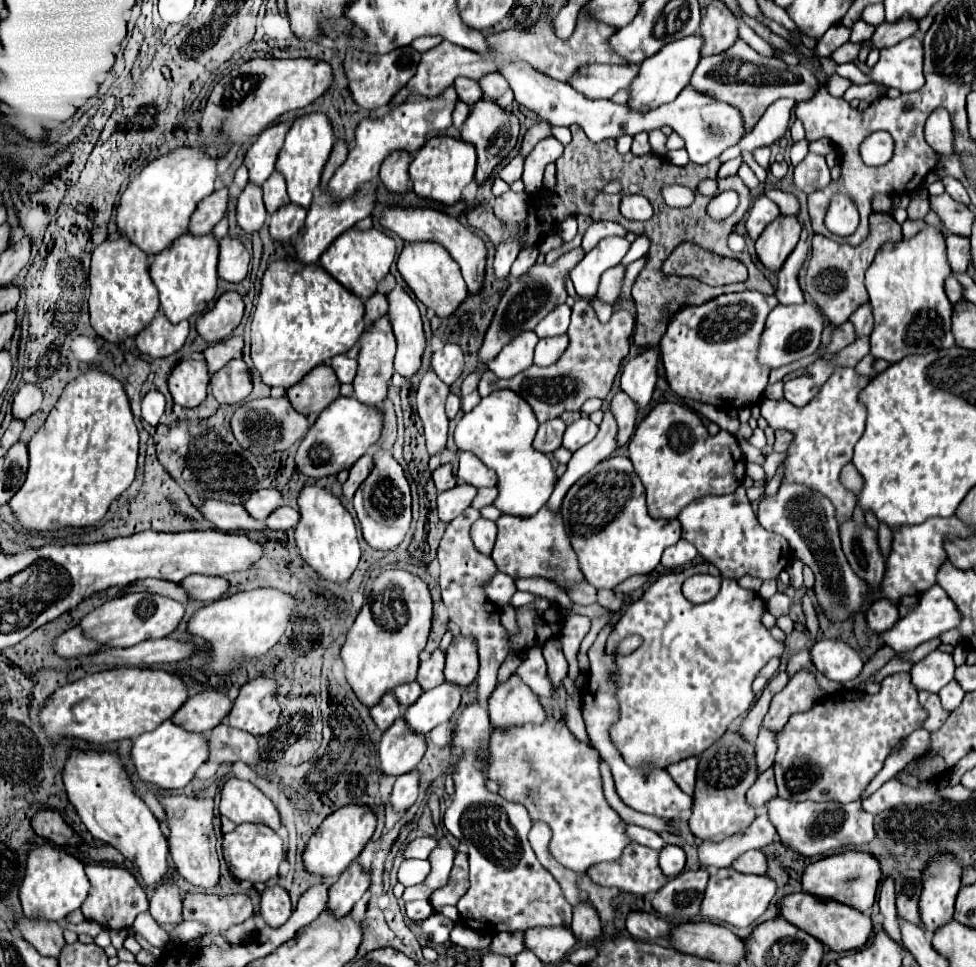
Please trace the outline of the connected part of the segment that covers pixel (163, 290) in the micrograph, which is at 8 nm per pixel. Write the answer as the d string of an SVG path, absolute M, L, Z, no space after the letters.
M185 233L185 237L173 241L173 247L167 247L163 253L151 257L149 273L159 289L161 311L171 323L179 323L183 319L189 319L191 315L199 315L213 303L217 291L217 261L219 241L211 233L203 237Z

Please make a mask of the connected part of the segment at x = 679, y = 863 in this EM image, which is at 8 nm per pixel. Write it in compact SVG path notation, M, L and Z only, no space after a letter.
M665 845L659 851L659 865L661 865L665 875L675 877L685 867L685 851L681 847L677 847L677 845Z

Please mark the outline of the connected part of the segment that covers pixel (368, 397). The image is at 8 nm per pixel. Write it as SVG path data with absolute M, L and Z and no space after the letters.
M387 315L379 317L379 321L375 321L375 325L367 327L365 333L361 335L359 343L361 343L361 351L357 357L359 367L357 367L357 375L353 381L355 397L365 405L383 407L383 401L387 397L387 381L393 375L393 357L395 357L395 335L391 329L391 321L387 321Z

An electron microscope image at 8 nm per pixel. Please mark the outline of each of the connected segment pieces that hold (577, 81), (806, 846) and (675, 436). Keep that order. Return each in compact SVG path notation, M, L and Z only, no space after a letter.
M583 65L569 85L587 99L611 99L619 89L627 89L639 65Z
M773 797L773 801L767 801L765 809L779 837L787 841L787 845L791 845L801 855L827 855L847 845L871 843L875 837L873 815L863 811L859 801L855 803L837 803L837 801L795 803L781 797Z
M657 403L645 415L645 419L637 425L627 445L627 451L629 451L629 459L633 461L637 475L641 477L645 485L649 515L655 519L661 519L661 517L675 519L681 513L681 509L687 507L691 501L705 497L705 495L729 495L745 479L745 457L739 449L737 439L723 429L715 437L711 437L705 425L701 423L699 415L679 403Z

